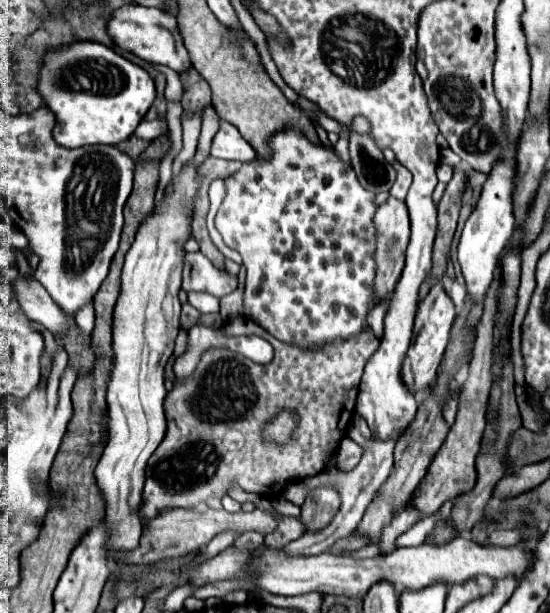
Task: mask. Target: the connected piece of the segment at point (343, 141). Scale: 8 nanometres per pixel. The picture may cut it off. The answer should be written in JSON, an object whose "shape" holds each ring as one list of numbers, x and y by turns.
{"shape":[[341,124,341,134,339,136,338,142,334,145,334,149,336,149,336,152,338,155,340,155,340,158,344,163,350,163,350,156,348,151,348,144,349,144,349,136,350,131,349,129]]}

